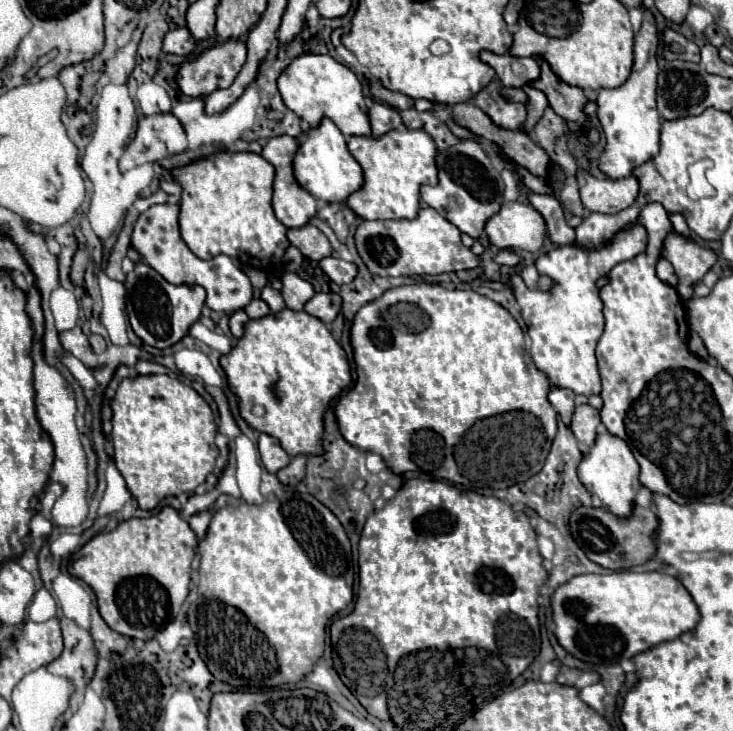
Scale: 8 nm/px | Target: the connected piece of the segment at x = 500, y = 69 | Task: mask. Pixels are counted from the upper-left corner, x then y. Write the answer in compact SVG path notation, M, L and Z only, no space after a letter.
M482 51L480 59L488 63L502 85L506 87L522 87L540 77L540 65L534 57L512 57L512 55L496 55L490 51Z

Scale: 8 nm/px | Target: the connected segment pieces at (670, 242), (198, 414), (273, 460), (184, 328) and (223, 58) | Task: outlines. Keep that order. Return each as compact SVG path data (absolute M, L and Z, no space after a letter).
M670 233L666 237L662 255L674 267L674 273L678 277L676 291L684 301L694 297L694 285L700 285L704 281L704 275L708 273L708 269L716 263L714 251L704 249L704 247L696 245L694 241L680 237L676 233Z
M168 375L124 377L110 405L114 443L112 459L120 469L128 491L142 509L154 509L168 495L180 495L182 491L194 493L194 489L206 481L206 475L212 473L214 461L218 457L218 447L214 445L214 415L210 405L190 385L184 385L182 381Z
M260 433L258 449L260 449L260 455L262 455L262 463L270 473L276 473L278 469L282 469L284 465L290 463L290 455L280 447L276 437L272 437L272 435Z
M138 261L134 269L126 275L126 313L134 333L156 349L166 349L178 343L190 329L190 325L200 317L206 293L200 285L172 285L160 277L148 263Z
M236 37L236 39L228 39L228 41L218 41L218 45L210 47L208 51L204 51L202 55L198 55L192 61L184 61L178 67L176 73L176 83L180 87L180 91L188 97L206 97L212 91L218 89L226 89L232 85L234 77L238 75L238 71L242 69L246 61L246 37Z

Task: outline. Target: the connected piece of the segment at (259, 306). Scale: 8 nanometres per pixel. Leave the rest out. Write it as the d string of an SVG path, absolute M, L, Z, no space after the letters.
M252 299L248 305L246 305L246 313L250 319L258 319L258 317L264 317L270 313L270 307L266 305L266 301L262 299Z

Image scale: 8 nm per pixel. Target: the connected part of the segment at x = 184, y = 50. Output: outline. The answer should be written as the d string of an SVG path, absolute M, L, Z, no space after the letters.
M178 27L166 33L162 41L162 51L164 53L174 53L174 55L188 55L194 49L194 37L186 27Z

